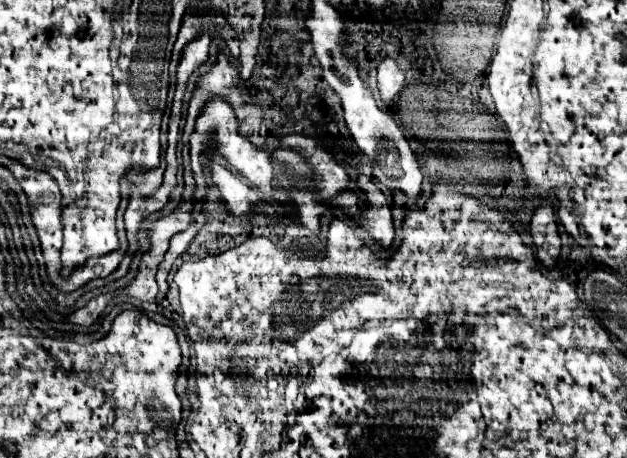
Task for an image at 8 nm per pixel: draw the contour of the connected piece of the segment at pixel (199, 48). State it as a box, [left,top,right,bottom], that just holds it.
[172,33,210,125]

